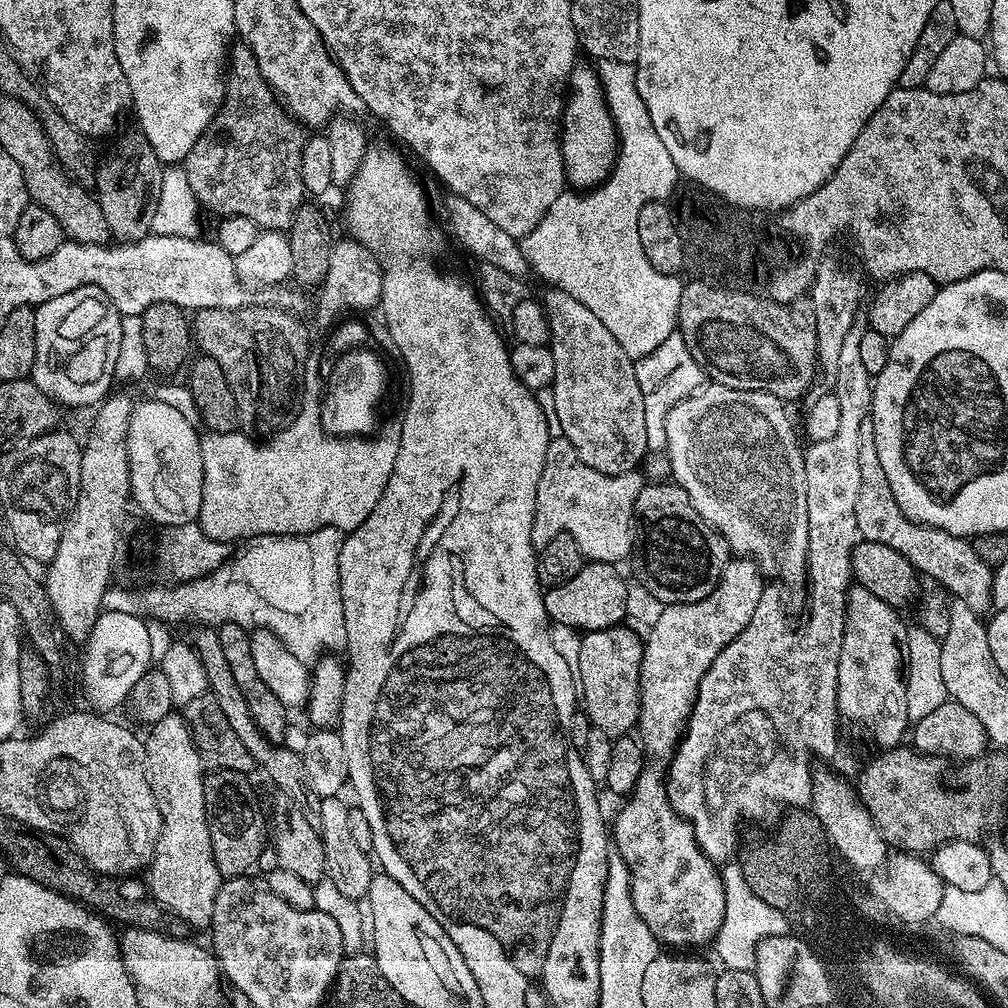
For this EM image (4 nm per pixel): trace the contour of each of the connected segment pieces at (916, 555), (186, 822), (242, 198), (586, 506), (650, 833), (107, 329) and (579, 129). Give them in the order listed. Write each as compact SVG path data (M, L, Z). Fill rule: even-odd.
M871 419L862 422L862 438L858 449L858 470L862 470L862 482L858 490L856 507L856 530L860 540L882 542L890 550L898 550L916 568L917 573L937 580L941 589L947 590L955 599L966 602L970 610L984 614L993 607L993 569L988 567L978 554L974 554L972 540L955 536L941 528L931 528L925 524L915 524L909 516L904 516L886 482L886 470L878 462L878 446L874 446L874 426Z
M169 714L157 724L147 729L148 736L143 737L144 761L146 774L150 782L150 790L154 794L154 802L160 811L160 837L156 843L156 850L147 869L146 887L151 899L155 900L165 913L171 914L179 920L181 925L192 928L207 929L214 912L214 900L218 897L222 877L218 866L214 866L214 850L210 842L208 829L208 815L204 805L204 777L205 765L202 754L196 749L196 742L192 739L192 729L187 720L180 714Z
M243 46L236 47L233 47L230 52L230 63L226 68L224 100L220 103L220 111L216 113L215 120L213 120L211 126L204 131L202 138L198 138L198 142L194 142L194 150L190 150L190 154L182 162L182 167L186 177L189 179L190 190L196 196L197 205L199 205L201 209L209 208L210 211L217 212L217 217L220 218L232 216L250 218L250 221L254 222L260 230L284 232L292 225L294 214L306 200L306 193L302 186L302 150L304 149L306 136L305 133L300 133L299 130L301 131L301 129L289 119L280 101L276 99L275 92L268 87L268 83L262 78L262 74L258 70L258 62L252 56L251 50Z
M556 434L549 439L546 450L546 460L542 462L542 474L538 478L538 494L534 510L534 526L532 527L532 546L539 550L550 538L565 532L574 538L585 561L598 564L619 565L619 560L627 561L632 555L634 543L634 502L646 483L645 477L639 471L623 472L617 476L607 476L596 470L590 470L578 458L578 450L563 434Z
M747 558L729 559L726 570L722 570L722 578L718 578L716 589L710 594L706 594L706 598L702 598L698 602L686 602L685 604L666 604L659 610L656 621L652 624L648 636L644 640L644 653L642 654L642 666L640 667L640 713L636 719L636 728L638 729L638 739L641 748L644 749L644 755L648 761L644 765L642 774L638 778L638 782L634 786L632 793L623 801L624 809L616 816L616 832L614 828L614 848L619 856L626 862L632 885L630 886L630 894L632 895L632 905L634 910L638 910L638 918L642 918L642 922L646 922L646 926L650 926L650 930L656 935L657 941L673 940L676 944L704 944L715 941L716 931L720 928L724 921L724 910L726 908L726 898L724 897L724 882L721 873L718 871L717 865L713 861L708 860L704 856L704 851L696 844L696 839L692 833L692 826L688 821L683 820L681 816L673 811L668 802L668 793L666 789L666 765L671 761L672 755L676 753L676 746L680 742L680 737L684 735L684 730L688 726L688 716L692 712L692 703L696 701L696 691L702 682L702 678L706 674L706 670L710 670L710 666L714 662L714 658L718 658L718 654L722 654L722 650L726 650L726 646L730 646L730 642L734 642L734 638L738 638L738 634L742 634L742 630L746 630L746 626L750 626L750 618L754 614L754 610L758 607L758 598L762 598L766 587L765 577L762 575L760 568Z
M79 287L35 309L35 358L31 379L57 405L97 405L115 383L122 316L97 287Z
M584 62L577 63L572 69L572 77L568 79L560 126L560 145L564 178L573 189L591 190L611 176L618 155L616 123L612 121L604 102L604 88L600 84L597 69L587 68Z

